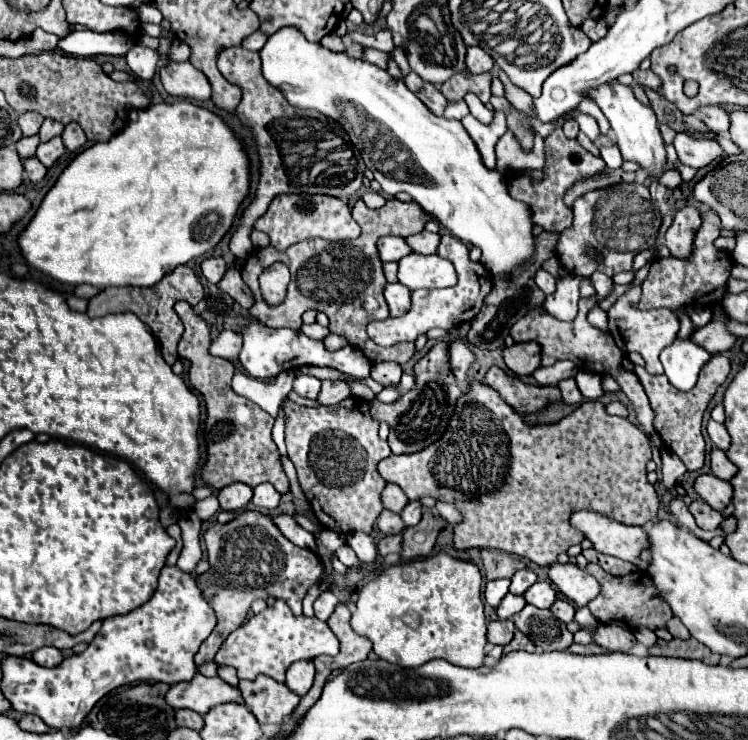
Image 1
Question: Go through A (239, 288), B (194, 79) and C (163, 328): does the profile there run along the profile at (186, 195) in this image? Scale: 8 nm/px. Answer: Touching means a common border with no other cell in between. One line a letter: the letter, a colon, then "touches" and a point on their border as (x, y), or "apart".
A: apart
B: touches (189, 99)
C: touches (143, 286)

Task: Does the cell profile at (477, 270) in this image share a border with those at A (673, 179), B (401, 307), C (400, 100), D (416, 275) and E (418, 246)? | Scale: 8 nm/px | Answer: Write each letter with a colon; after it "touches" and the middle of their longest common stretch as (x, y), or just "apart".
A: apart
B: touches (406, 311)
C: touches (460, 240)
D: touches (442, 287)
E: touches (438, 245)

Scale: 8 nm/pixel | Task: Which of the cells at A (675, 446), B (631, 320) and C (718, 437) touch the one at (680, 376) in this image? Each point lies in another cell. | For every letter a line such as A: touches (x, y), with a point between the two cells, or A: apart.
A: touches (696, 381)
B: touches (661, 352)
C: apart

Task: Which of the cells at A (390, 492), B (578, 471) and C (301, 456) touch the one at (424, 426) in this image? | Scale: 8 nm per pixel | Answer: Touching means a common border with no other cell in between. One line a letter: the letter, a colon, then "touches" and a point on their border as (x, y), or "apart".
A: apart
B: touches (440, 437)
C: touches (371, 414)

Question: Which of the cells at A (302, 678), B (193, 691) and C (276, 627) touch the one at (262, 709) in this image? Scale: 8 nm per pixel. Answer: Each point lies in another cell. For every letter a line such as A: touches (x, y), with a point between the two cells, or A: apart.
A: touches (292, 690)
B: touches (241, 694)
C: touches (264, 676)

